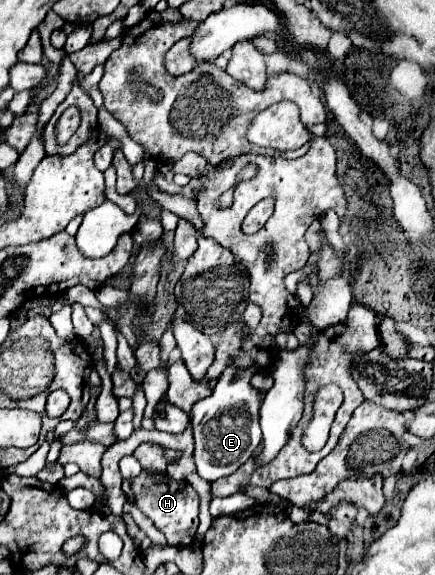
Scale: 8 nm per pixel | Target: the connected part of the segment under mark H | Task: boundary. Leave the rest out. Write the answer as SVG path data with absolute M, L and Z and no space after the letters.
M142 471L136 479L132 479L134 505L142 509L142 513L166 535L170 545L190 545L194 541L198 529L198 513L200 513L200 495L188 483L168 479L166 473L148 473Z

